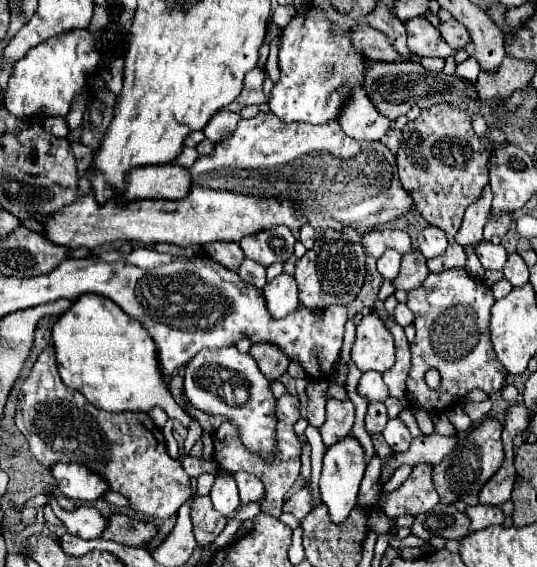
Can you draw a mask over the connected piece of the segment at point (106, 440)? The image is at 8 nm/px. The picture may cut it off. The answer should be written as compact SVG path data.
M52 344L48 348L44 348L44 352L38 356L36 364L32 366L30 376L26 378L26 382L22 386L22 396L20 396L20 402L16 408L16 426L26 436L32 456L44 468L52 468L56 462L84 464L92 472L96 472L104 480L108 480L110 490L124 494L130 500L130 506L134 510L140 510L152 518L174 516L178 512L178 508L192 496L190 478L184 472L182 464L168 456L162 430L156 430L152 420L142 412L126 412L126 414L124 412L122 414L104 412L100 408L94 408L78 390L64 386L58 370L56 370L56 358L54 358Z

